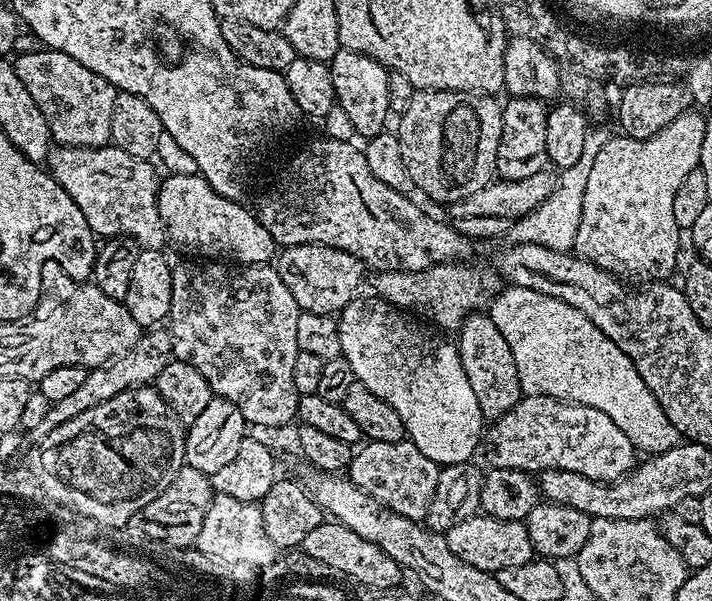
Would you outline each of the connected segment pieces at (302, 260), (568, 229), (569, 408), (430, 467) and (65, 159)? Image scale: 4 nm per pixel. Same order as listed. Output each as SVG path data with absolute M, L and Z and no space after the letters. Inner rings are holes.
M299 244L284 248L274 261L277 274L286 282L290 294L294 294L294 302L298 302L301 312L339 314L343 308L357 295L360 279L366 273L365 265L360 263L354 254L346 254L346 250L338 250L321 244Z
M593 127L586 134L586 142L582 145L582 158L574 162L574 166L563 169L559 173L556 188L528 216L519 217L511 225L510 236L517 244L541 244L550 250L567 252L576 243L578 236L578 222L582 222L582 198L586 194L586 182L590 178L590 169L594 167L594 158L598 158L598 150L610 139L609 133L604 133L602 129Z
M521 395L519 402L512 409L487 425L482 452L488 455L489 461L487 463L493 468L517 468L529 474L539 474L546 470L574 470L574 474L586 474L586 478L591 480L617 480L620 476L631 472L638 463L638 449L632 445L630 438L626 438L626 434L622 434L622 430L618 430L618 426L614 426L613 420L608 415L602 414L602 410L594 410L590 406L582 406L581 404L565 404L564 401L555 400L549 396Z
M405 438L398 442L369 440L363 446L357 447L351 462L348 463L346 475L354 482L354 486L358 486L358 490L366 490L370 498L382 502L382 506L394 510L394 514L402 514L402 518L422 522L428 517L440 470L441 465L426 458L426 454L418 450L418 446Z
M115 146L102 148L53 147L46 161L47 171L74 198L74 206L82 210L90 230L97 237L129 236L141 249L163 249L166 244L164 223L158 214L160 180L153 165L133 158Z

